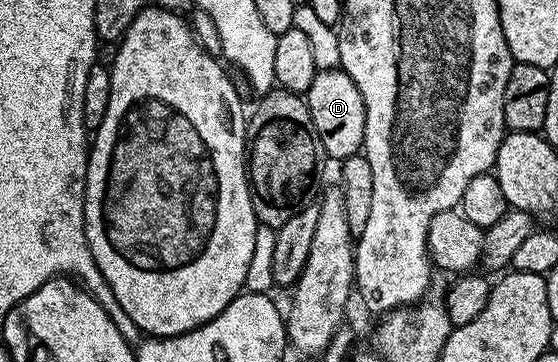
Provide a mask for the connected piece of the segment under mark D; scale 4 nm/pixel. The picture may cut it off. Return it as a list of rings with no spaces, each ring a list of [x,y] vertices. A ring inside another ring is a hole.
[[[332,66],[328,72],[316,71],[309,90],[305,93],[307,108],[311,111],[313,126],[319,135],[324,153],[336,162],[342,162],[356,155],[362,149],[365,138],[365,102],[361,90],[349,78],[349,74]]]

